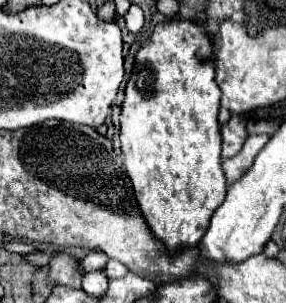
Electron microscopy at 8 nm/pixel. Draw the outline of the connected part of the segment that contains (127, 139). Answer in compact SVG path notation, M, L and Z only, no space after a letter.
M181 17L157 23L151 37L135 55L133 73L125 87L125 101L121 105L119 139L139 209L153 235L171 251L181 245L197 245L207 233L211 215L225 199L227 183L221 169L219 107L221 89L215 81L215 49L207 29L197 21Z

